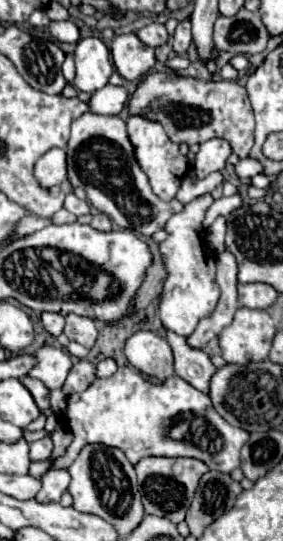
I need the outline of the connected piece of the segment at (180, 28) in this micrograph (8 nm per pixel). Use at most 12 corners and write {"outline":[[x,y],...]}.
{"outline":[[190,20],[176,26],[174,52],[186,54],[192,42]]}

